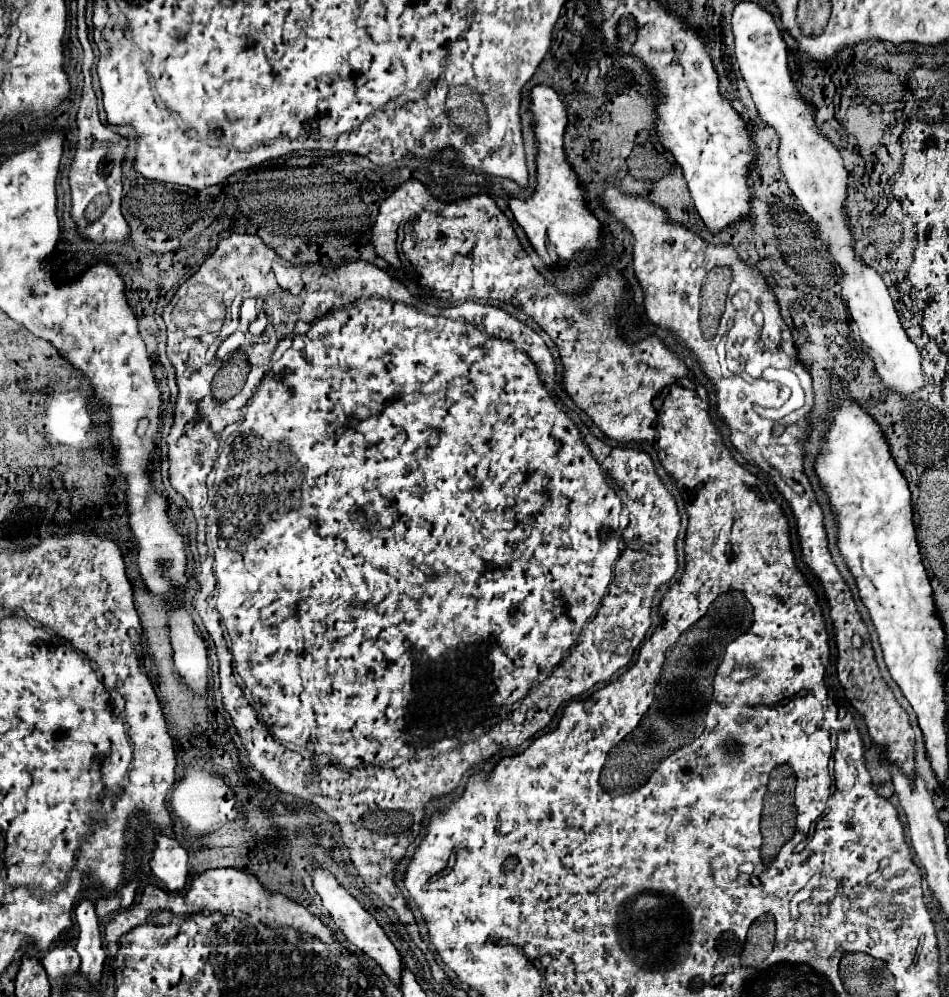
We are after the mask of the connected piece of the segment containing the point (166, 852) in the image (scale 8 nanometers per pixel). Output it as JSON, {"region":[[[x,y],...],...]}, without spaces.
{"region":[[[155,835],[155,849],[149,867],[169,891],[181,891],[189,875],[189,855],[175,839]]]}

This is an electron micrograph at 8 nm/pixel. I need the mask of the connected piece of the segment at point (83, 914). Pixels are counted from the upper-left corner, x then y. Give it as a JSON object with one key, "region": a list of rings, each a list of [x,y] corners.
{"region":[[[81,899],[75,909],[77,925],[79,925],[79,939],[77,939],[77,953],[81,957],[81,971],[87,975],[89,981],[99,981],[105,951],[101,947],[101,931],[99,931],[99,917],[95,915],[95,903],[91,899]]]}

